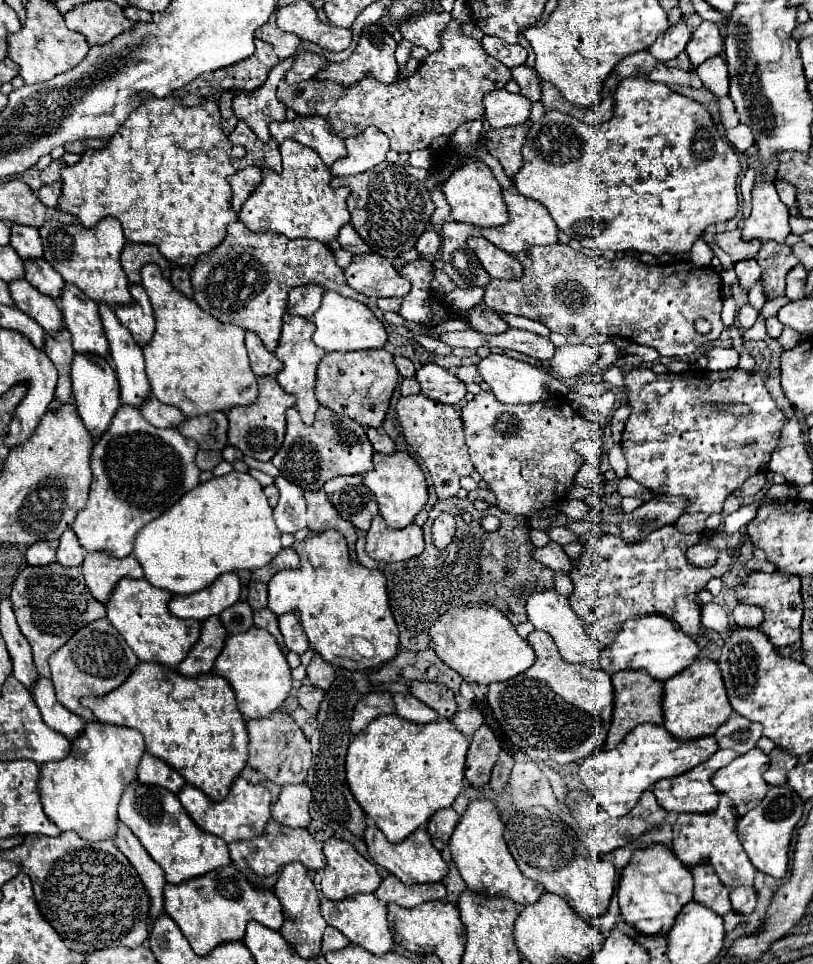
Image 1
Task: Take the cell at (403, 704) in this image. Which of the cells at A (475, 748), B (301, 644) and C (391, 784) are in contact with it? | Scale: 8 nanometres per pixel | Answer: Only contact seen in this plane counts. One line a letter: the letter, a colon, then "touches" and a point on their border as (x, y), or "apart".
A: apart
B: apart
C: touches (415, 722)

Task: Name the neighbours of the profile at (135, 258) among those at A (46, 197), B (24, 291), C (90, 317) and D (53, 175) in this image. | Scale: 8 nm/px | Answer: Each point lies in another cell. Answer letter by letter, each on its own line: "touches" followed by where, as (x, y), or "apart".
A: apart
B: apart
C: apart
D: apart

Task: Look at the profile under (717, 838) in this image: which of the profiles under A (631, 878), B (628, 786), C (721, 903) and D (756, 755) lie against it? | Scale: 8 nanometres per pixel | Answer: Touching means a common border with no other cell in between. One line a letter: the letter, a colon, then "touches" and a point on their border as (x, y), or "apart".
A: touches (679, 860)
B: apart
C: touches (714, 872)
D: touches (732, 802)

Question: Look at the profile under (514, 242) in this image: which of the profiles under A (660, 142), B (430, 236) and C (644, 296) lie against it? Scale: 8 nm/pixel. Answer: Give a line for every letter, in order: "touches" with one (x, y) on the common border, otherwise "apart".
A: touches (538, 202)
B: apart
C: touches (535, 246)

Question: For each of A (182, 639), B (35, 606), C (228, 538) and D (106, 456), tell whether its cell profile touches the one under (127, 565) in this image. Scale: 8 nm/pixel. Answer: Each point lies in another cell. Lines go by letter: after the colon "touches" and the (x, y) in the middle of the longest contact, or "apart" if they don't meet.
A: touches (118, 582)
B: touches (89, 590)
C: touches (139, 564)
D: touches (108, 555)

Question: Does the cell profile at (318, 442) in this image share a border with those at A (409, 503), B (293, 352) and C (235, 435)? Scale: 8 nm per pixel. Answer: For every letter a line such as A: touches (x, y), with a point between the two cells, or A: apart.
A: touches (373, 464)
B: touches (302, 419)
C: touches (284, 433)

